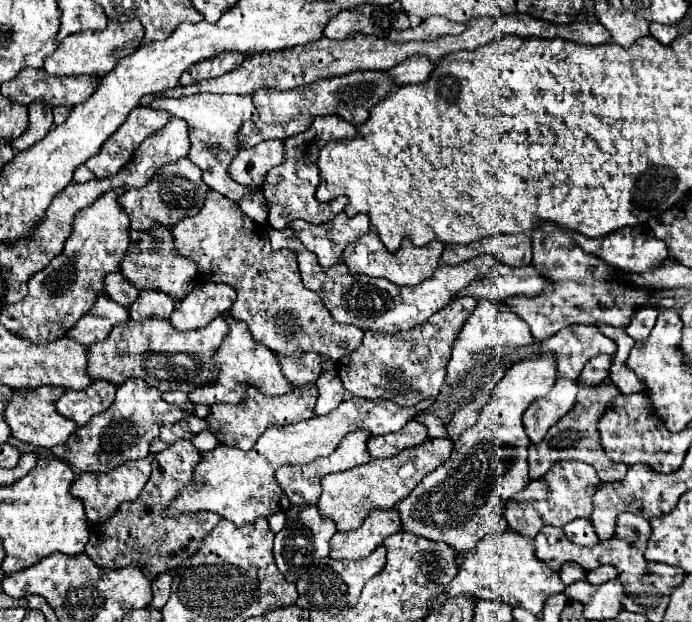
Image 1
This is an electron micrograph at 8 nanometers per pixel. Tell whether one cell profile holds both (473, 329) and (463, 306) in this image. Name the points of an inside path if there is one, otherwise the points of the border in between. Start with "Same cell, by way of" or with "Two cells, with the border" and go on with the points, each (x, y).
Two cells, with the border (445, 385), (447, 366), (451, 359), (451, 348), (454, 341), (458, 338), (464, 323), (474, 312), (477, 300)

